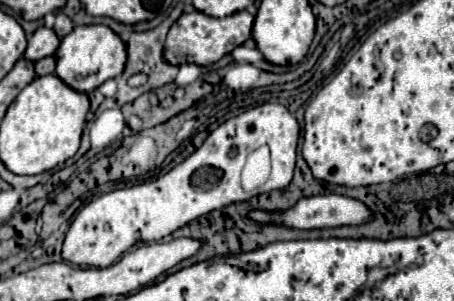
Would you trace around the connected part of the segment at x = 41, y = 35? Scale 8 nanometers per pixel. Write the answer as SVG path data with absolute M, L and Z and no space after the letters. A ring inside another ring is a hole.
M40 27L40 29L36 29L36 33L30 37L30 41L28 41L28 47L26 47L26 51L24 51L24 57L28 59L28 61L40 61L40 59L44 59L44 57L48 57L48 55L54 55L56 51L58 51L58 47L60 47L60 39L58 39L58 35L50 29L50 27Z

